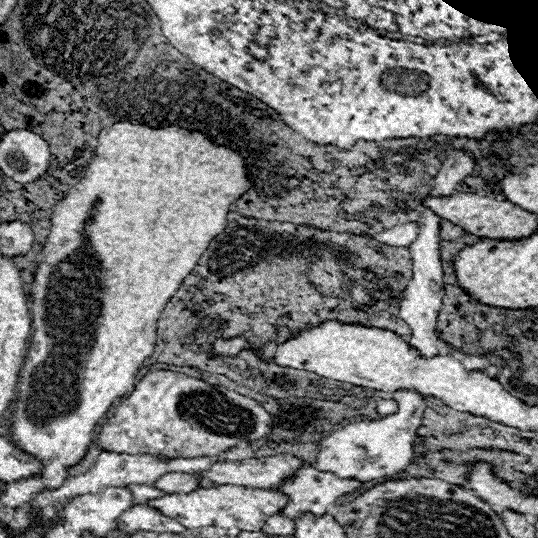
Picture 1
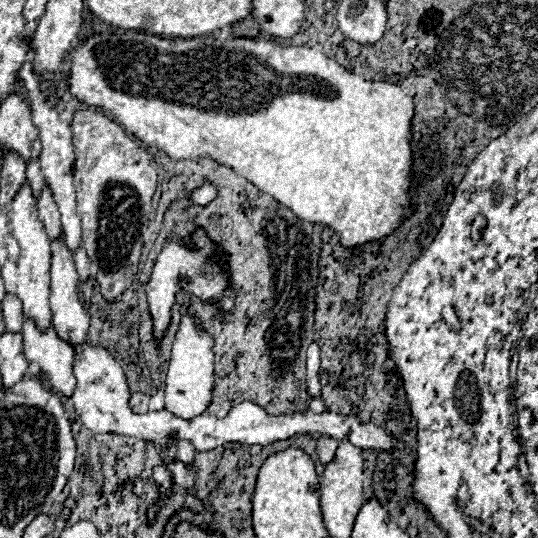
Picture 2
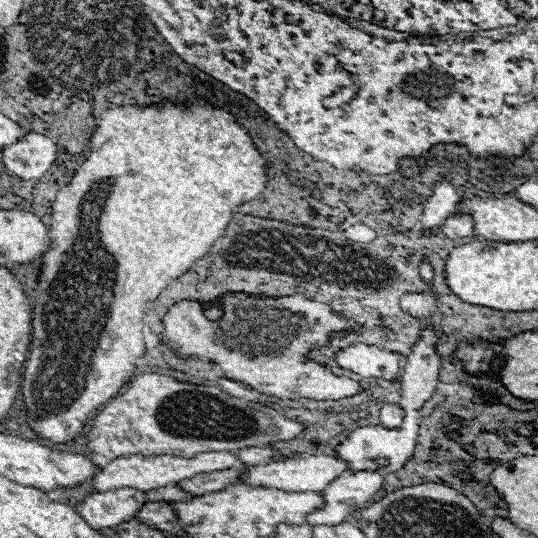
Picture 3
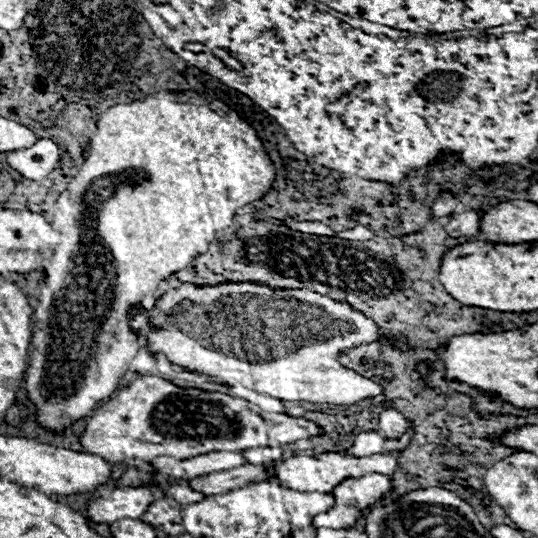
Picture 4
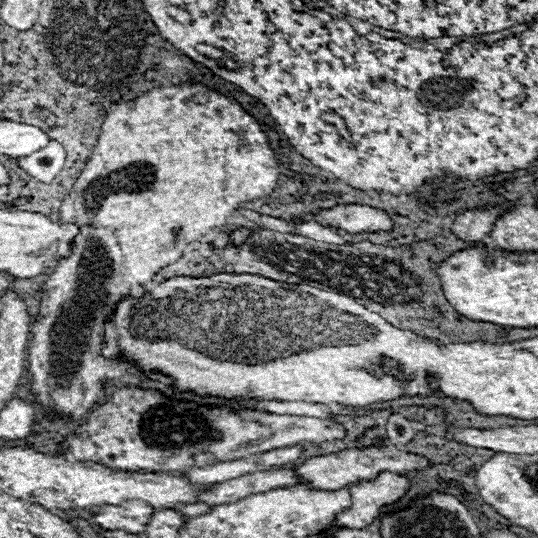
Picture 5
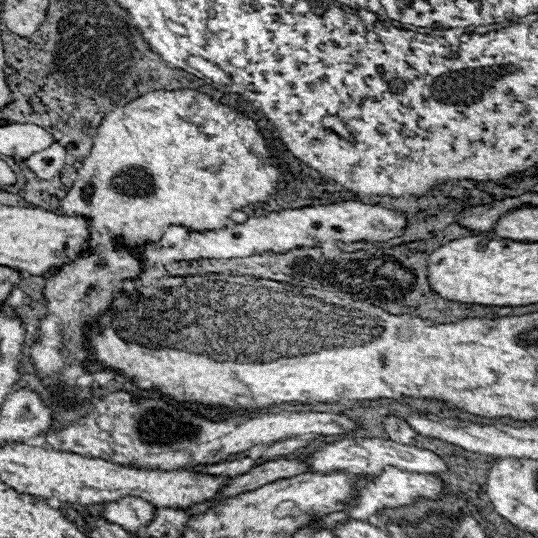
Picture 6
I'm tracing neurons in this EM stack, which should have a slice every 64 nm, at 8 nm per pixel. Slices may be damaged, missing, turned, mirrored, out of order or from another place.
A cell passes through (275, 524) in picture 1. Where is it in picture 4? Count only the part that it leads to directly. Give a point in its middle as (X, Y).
(301, 537)

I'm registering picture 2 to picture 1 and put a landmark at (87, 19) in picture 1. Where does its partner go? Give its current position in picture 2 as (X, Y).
(503, 62)

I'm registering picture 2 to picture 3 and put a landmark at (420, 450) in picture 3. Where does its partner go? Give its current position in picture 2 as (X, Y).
(103, 437)

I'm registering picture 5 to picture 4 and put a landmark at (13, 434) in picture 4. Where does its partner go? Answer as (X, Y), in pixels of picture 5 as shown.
(8, 442)

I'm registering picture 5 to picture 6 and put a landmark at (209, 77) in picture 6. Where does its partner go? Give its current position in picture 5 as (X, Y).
(218, 67)

